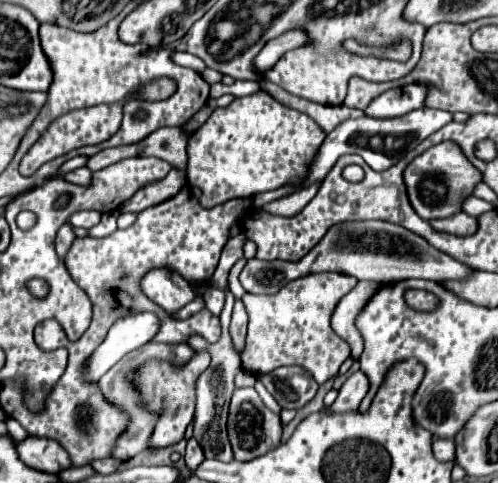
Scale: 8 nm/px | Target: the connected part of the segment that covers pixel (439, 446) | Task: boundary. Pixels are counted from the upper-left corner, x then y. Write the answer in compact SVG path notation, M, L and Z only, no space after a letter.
M436 438L436 440L432 442L432 454L434 454L434 458L440 460L440 462L454 460L454 440Z

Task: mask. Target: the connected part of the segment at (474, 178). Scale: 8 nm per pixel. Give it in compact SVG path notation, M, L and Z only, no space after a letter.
M446 140L414 158L404 170L404 182L408 188L410 204L420 218L450 218L462 212L462 202L468 196L472 196L474 184L482 182L482 172L474 168L474 164L466 158L462 148L458 148L458 144Z

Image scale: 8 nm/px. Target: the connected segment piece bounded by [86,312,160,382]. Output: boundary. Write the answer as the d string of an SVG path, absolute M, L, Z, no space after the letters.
M140 312L132 316L118 318L110 330L106 340L96 348L88 362L88 380L96 382L104 376L122 356L144 346L158 332L158 318L152 312Z

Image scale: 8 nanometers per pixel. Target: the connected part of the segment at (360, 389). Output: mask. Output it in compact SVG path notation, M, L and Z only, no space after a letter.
M362 370L350 374L350 378L340 388L340 394L338 394L336 402L330 408L326 408L326 410L328 412L338 412L338 414L356 412L360 402L362 402L362 398L368 392L368 388L370 388L370 380L368 380L368 376Z

